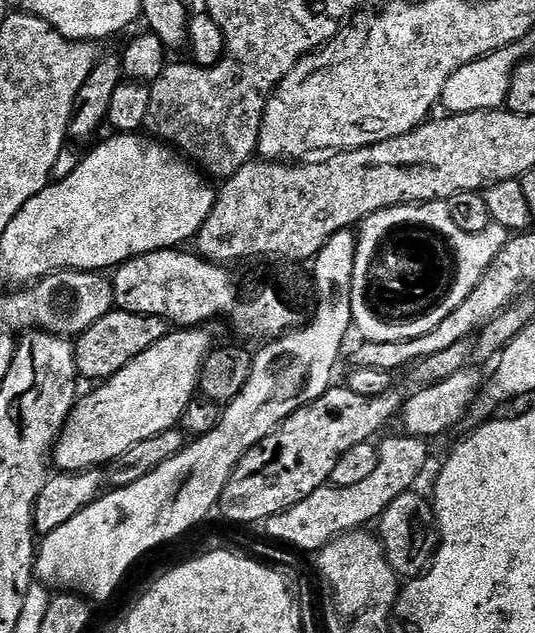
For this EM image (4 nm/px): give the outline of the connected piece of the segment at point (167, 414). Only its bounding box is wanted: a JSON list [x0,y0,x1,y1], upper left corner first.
[53,326,212,472]

